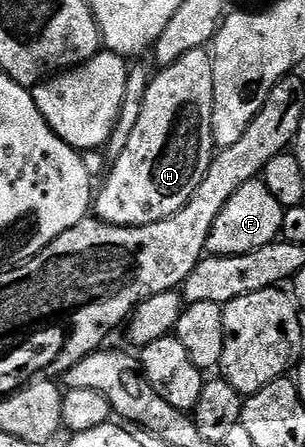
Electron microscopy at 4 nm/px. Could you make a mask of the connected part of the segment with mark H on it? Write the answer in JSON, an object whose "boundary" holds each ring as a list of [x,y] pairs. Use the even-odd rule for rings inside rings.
{"boundary":[[[196,49],[152,78],[127,147],[112,162],[113,170],[96,194],[96,220],[123,227],[165,221],[195,195],[214,156],[213,58],[205,49]]]}

